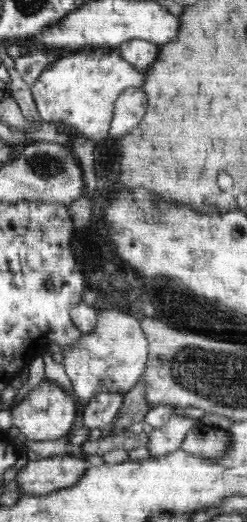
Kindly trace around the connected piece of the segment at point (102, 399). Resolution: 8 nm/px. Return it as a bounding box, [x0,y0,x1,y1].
[84,391,123,429]

